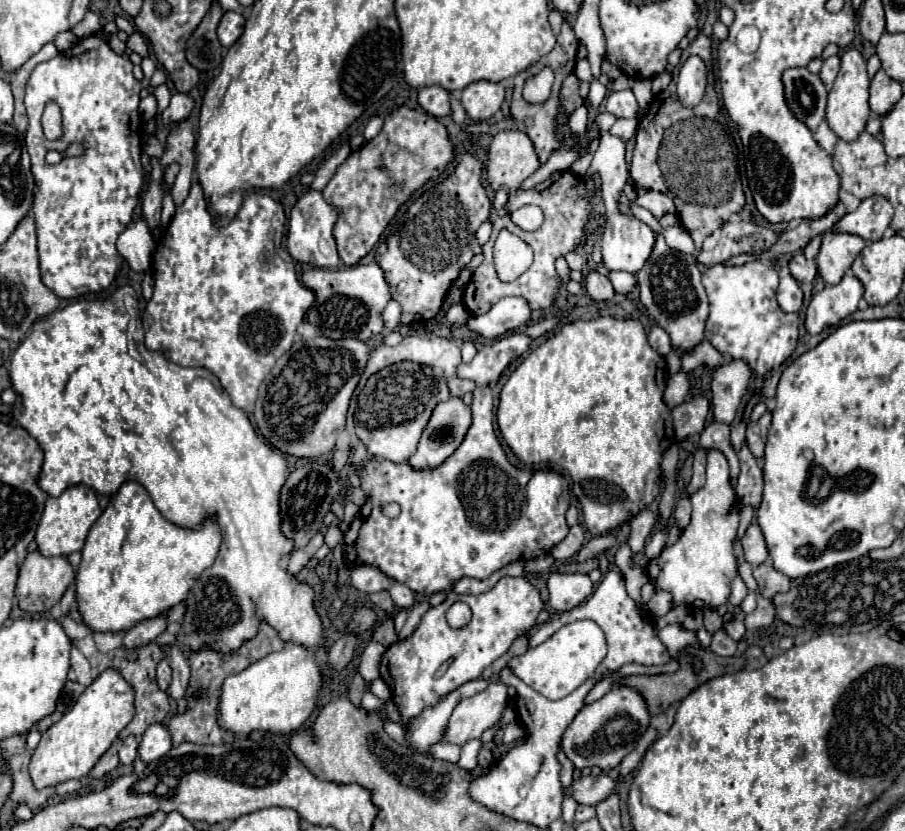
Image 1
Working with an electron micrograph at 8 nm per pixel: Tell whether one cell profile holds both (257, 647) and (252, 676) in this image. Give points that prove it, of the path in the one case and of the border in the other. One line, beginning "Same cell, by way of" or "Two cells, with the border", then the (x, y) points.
Two cells, with the border (233, 674), (240, 673), (243, 669), (247, 669), (249, 665), (255, 663), (255, 661), (265, 657), (265, 655), (277, 651)

